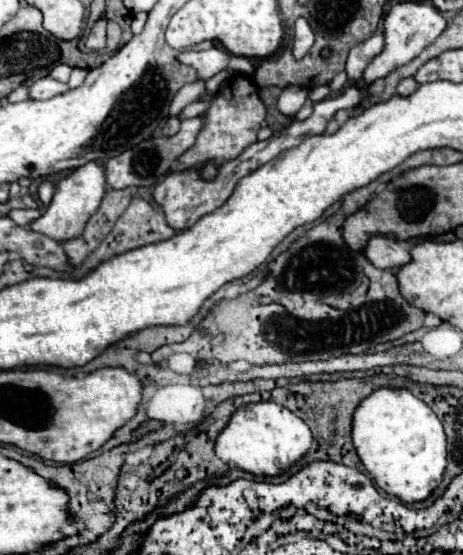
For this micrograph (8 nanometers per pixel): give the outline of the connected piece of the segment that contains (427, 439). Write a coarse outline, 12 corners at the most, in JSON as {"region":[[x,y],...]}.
{"region":[[405,388],[353,414],[375,484],[411,504],[447,468],[437,414]]}

